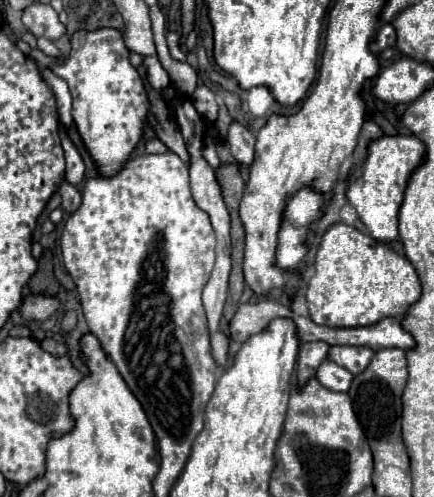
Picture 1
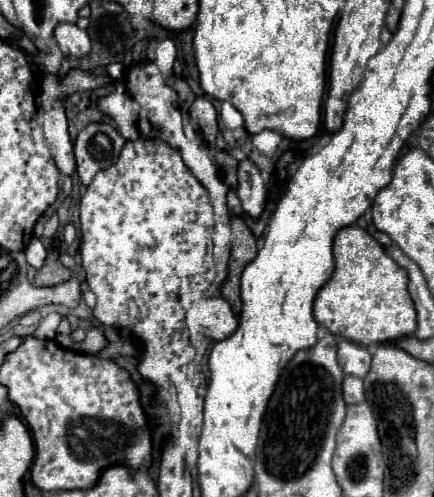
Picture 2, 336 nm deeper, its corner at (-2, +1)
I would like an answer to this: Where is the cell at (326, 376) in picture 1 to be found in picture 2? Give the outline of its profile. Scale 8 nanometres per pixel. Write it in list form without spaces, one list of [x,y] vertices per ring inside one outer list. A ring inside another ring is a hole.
[[[347,374],[343,378],[343,398],[347,404],[363,402],[363,380]]]

